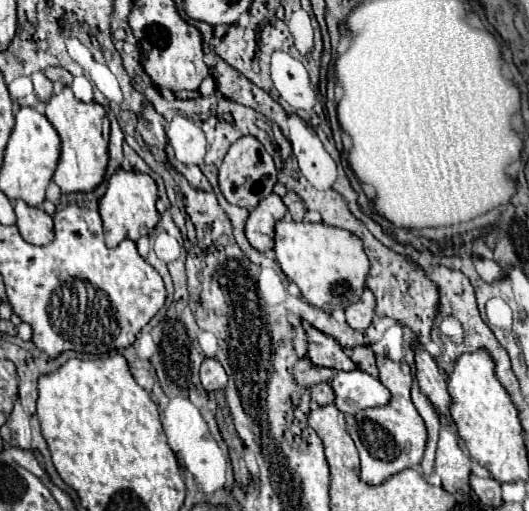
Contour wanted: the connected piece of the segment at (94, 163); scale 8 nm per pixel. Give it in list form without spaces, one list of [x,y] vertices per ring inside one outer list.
[[[69,87],[59,89],[47,103],[45,109],[45,117],[49,119],[49,123],[55,127],[55,131],[61,137],[61,155],[59,155],[59,165],[55,169],[53,175],[53,183],[59,185],[61,193],[89,193],[93,189],[97,189],[103,183],[105,177],[105,169],[109,163],[109,119],[105,109],[99,103],[81,103],[73,97]]]

